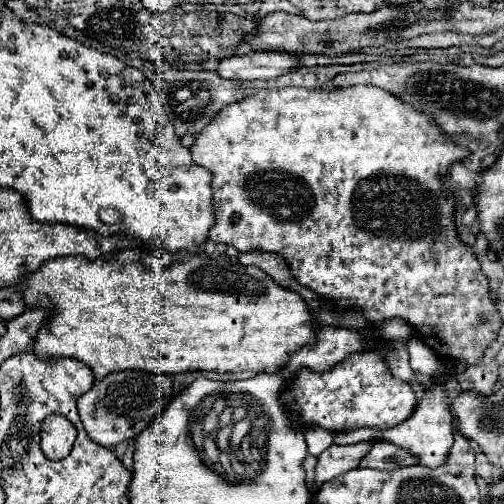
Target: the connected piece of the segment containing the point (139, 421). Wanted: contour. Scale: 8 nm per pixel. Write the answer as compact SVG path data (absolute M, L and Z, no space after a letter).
M123 370L95 380L93 388L79 398L79 416L89 434L89 438L105 448L115 448L115 444L135 438L173 396L173 380L167 374L143 372L143 370Z

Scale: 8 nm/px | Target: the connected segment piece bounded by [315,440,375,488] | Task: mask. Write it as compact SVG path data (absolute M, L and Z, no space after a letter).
M367 440L367 442L359 442L355 446L337 446L331 444L331 448L327 448L317 462L315 468L315 476L317 476L317 488L335 478L341 476L343 472L349 472L353 468L359 468L359 462L363 460L363 456L367 456L367 452L371 450L371 446L375 444L375 440Z

